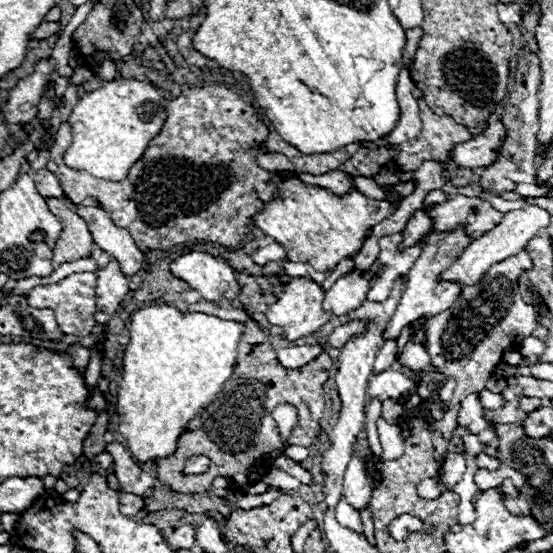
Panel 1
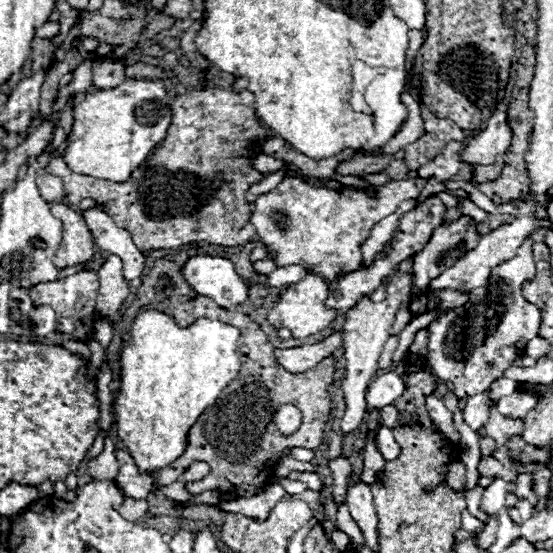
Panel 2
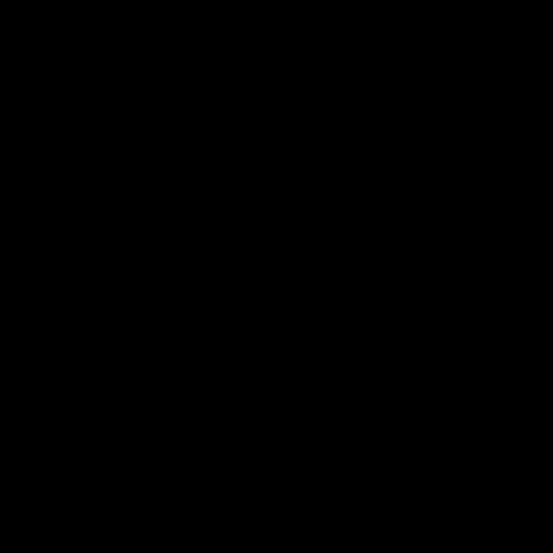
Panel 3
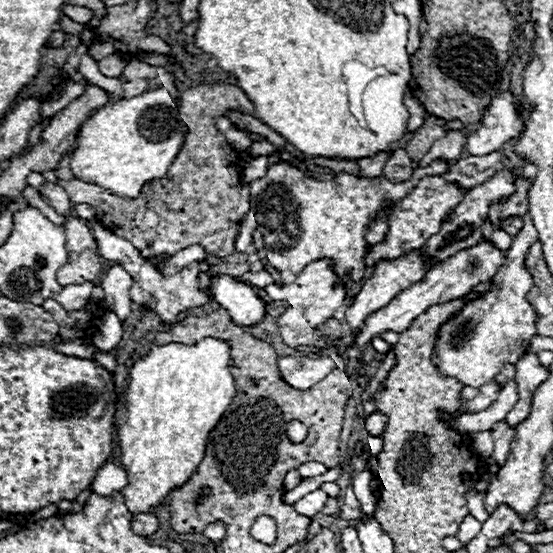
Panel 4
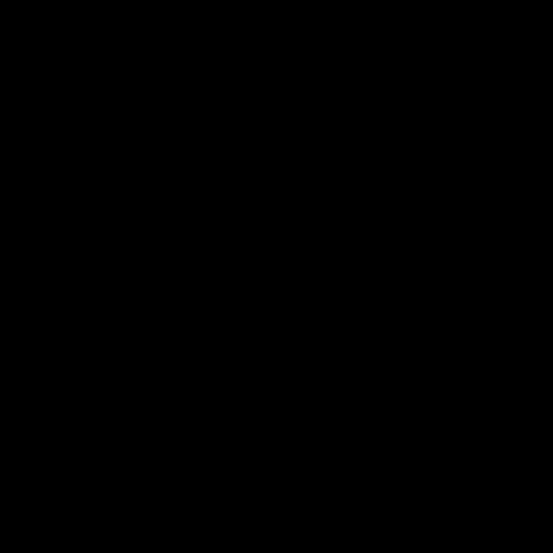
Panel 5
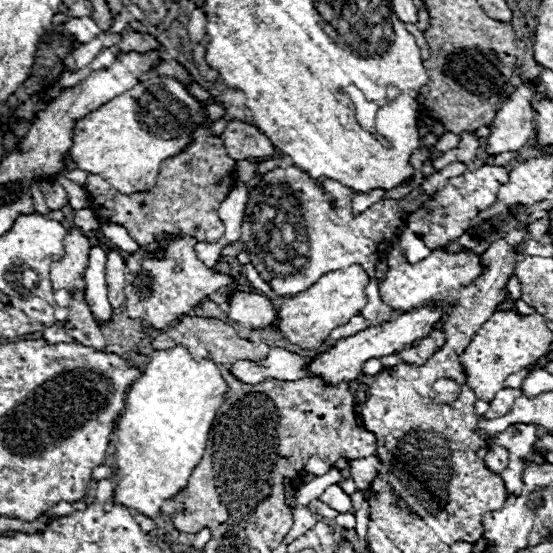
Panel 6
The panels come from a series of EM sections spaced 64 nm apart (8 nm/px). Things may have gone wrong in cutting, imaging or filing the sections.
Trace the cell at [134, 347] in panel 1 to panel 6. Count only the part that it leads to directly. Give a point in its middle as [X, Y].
[168, 416]

